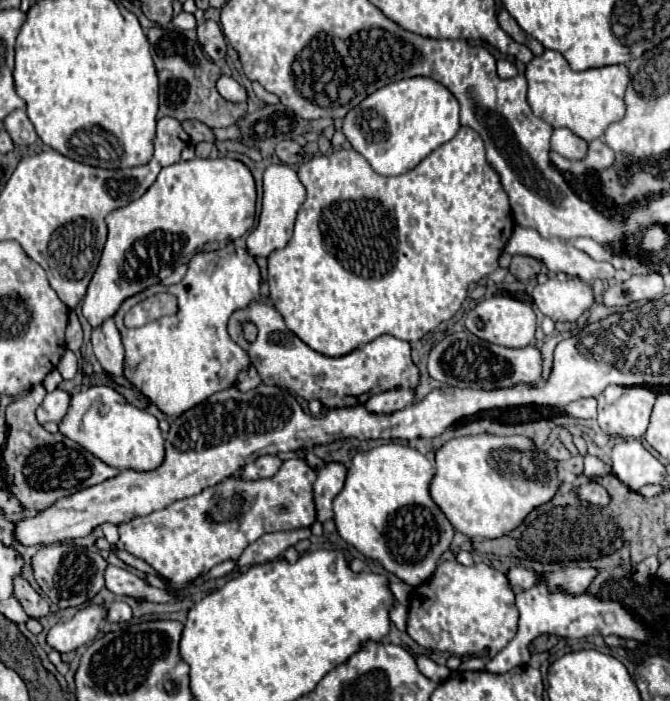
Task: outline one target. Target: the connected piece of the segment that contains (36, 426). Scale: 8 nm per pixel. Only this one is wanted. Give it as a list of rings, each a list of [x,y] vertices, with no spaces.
[[[39,384],[29,390],[29,394],[15,400],[5,410],[5,420],[9,426],[7,446],[3,450],[5,462],[5,488],[13,492],[29,512],[41,512],[53,506],[59,498],[71,496],[75,490],[85,490],[89,486],[101,484],[119,474],[117,468],[101,462],[83,446],[75,444],[61,432],[47,432],[37,420],[35,410],[45,398],[45,388]]]

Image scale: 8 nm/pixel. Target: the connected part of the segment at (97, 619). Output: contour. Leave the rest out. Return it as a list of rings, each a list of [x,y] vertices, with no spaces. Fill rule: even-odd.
[[[103,606],[81,608],[71,620],[55,624],[47,634],[47,644],[59,654],[77,650],[79,646],[93,640],[99,632],[99,624],[105,618]]]

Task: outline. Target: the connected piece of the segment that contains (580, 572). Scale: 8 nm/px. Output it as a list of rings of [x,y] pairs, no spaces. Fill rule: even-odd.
[[[563,568],[559,572],[547,574],[547,580],[551,588],[563,588],[567,592],[581,594],[587,590],[595,574],[597,574],[595,568]]]

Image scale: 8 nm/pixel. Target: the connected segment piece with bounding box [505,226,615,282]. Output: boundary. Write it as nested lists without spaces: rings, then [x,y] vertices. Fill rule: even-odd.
[[[517,226],[517,228],[513,230],[513,236],[509,238],[509,242],[507,242],[507,246],[505,246],[505,252],[537,258],[549,272],[555,272],[555,274],[557,274],[557,272],[565,272],[567,276],[575,276],[575,278],[581,278],[581,280],[585,280],[585,282],[595,280],[595,278],[609,280],[609,278],[613,278],[613,274],[615,274],[615,268],[613,268],[611,264],[591,260],[585,252],[577,250],[577,248],[571,246],[569,242],[547,240],[547,238],[539,236],[539,232],[535,232],[533,228],[521,228],[521,226]]]

